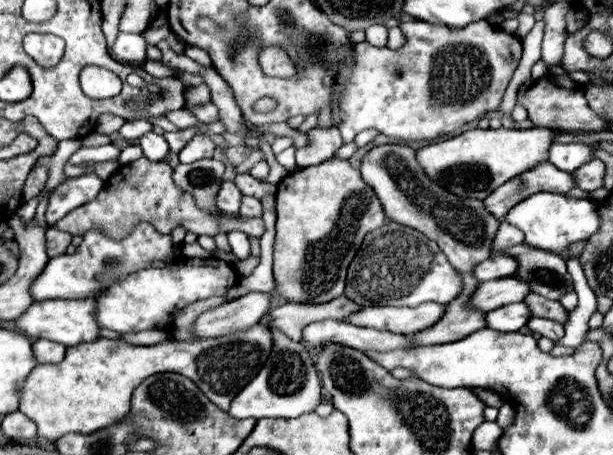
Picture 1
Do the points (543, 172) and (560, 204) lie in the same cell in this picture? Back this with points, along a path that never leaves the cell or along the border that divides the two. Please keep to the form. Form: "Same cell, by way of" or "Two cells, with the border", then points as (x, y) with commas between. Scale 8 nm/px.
Two cells, with the border (505, 220), (508, 211), (516, 207), (521, 200), (528, 199), (532, 195), (540, 194), (541, 192), (566, 194)

